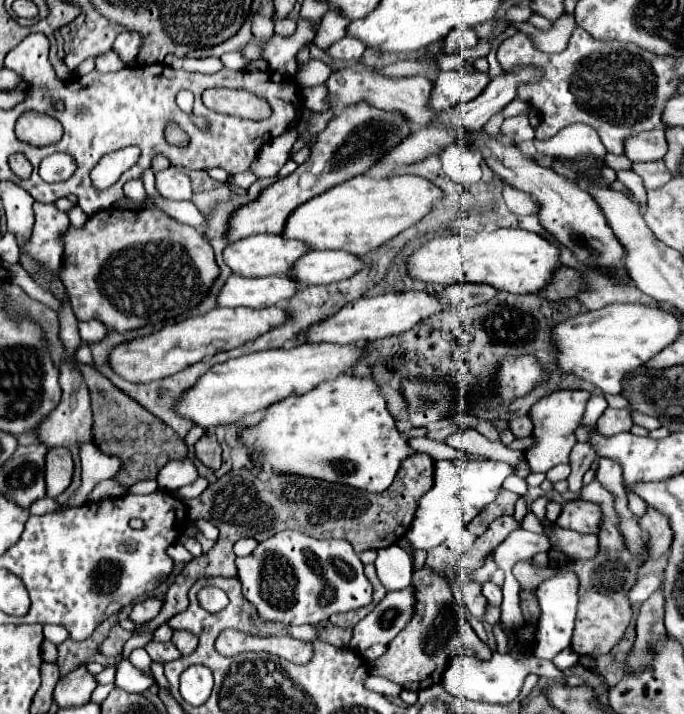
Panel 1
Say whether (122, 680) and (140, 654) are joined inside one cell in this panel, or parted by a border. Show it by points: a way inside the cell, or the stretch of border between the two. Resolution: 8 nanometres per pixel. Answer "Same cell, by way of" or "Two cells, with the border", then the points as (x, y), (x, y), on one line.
Two cells, with the border (129, 660), (130, 663), (132, 663), (132, 665), (136, 667), (136, 669), (139, 669), (139, 672), (142, 672), (144, 673), (144, 675), (153, 678)

